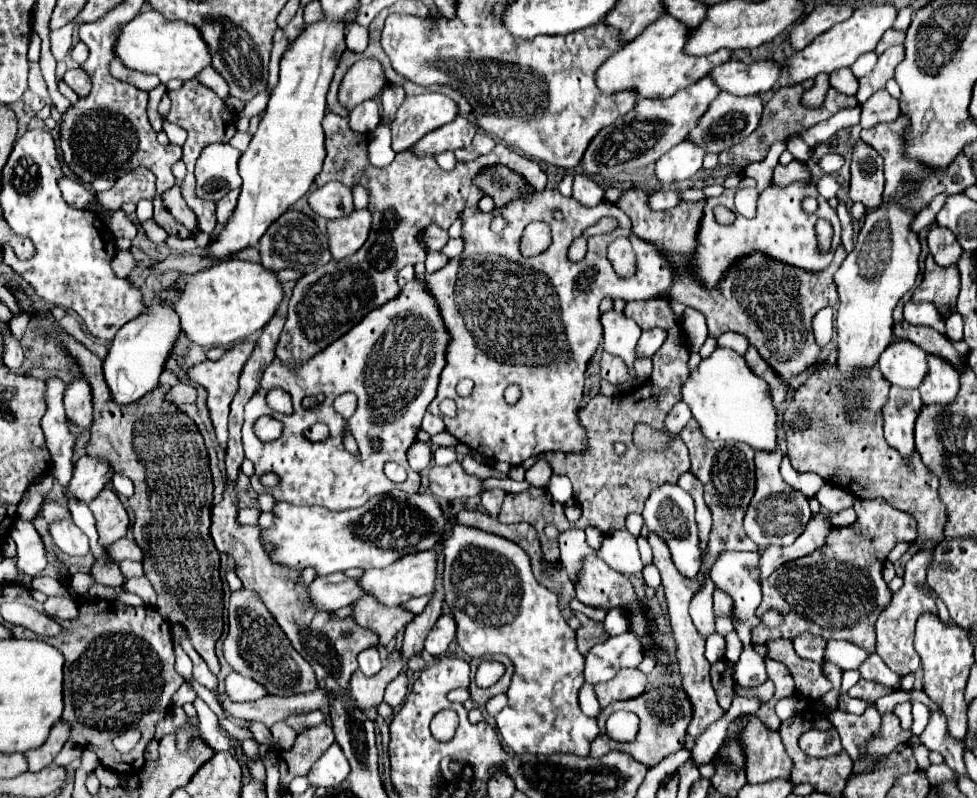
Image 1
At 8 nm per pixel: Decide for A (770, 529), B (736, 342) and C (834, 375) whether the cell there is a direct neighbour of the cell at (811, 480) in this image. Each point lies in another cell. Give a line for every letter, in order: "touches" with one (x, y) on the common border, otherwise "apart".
A: touches (789, 483)
B: apart
C: touches (805, 472)

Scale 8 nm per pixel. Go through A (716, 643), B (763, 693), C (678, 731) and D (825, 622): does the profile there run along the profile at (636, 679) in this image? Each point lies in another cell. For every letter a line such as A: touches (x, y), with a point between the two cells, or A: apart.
A: apart
B: apart
C: touches (623, 700)
D: apart

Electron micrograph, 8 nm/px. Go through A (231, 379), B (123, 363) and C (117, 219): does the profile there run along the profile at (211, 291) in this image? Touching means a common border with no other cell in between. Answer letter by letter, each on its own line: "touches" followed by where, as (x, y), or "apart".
A: touches (236, 342)
B: touches (173, 307)
C: apart

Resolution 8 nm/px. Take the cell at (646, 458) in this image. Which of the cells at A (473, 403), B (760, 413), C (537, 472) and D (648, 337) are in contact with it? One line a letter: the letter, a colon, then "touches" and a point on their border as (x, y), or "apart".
A: touches (585, 439)
B: touches (683, 385)
C: touches (548, 463)
D: touches (660, 346)

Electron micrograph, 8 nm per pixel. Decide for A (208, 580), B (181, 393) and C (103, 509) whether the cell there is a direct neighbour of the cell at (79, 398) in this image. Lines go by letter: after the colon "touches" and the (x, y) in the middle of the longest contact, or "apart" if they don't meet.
A: touches (91, 400)
B: apart
C: apart

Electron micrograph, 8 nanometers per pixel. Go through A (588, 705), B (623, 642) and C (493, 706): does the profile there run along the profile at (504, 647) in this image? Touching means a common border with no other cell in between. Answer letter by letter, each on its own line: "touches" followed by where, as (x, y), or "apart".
A: touches (579, 703)
B: touches (583, 668)
C: touches (504, 706)

